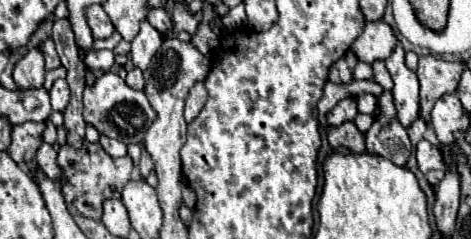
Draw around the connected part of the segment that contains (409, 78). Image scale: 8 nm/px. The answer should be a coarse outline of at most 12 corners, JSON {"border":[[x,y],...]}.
{"border":[[398,44],[386,60],[398,122],[418,118],[418,78]]}

